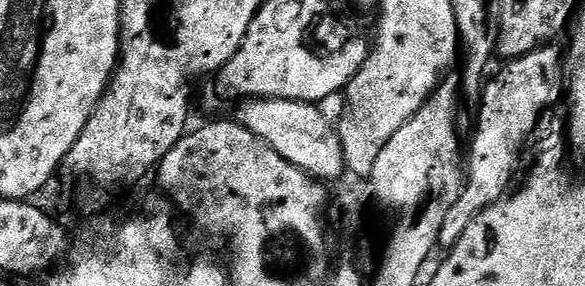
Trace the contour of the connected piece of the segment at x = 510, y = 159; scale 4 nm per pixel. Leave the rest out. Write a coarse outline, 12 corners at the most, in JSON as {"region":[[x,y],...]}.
{"region":[[542,46],[484,85],[464,186],[442,235],[508,191],[567,88]]}

